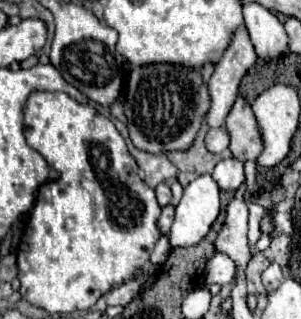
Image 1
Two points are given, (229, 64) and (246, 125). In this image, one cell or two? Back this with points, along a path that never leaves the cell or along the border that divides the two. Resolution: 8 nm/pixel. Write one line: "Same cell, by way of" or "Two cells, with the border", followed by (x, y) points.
Two cells, with the border (225, 127), (225, 122), (228, 118), (228, 113), (230, 113), (230, 109), (232, 109), (234, 103), (236, 102), (236, 99), (240, 96)

